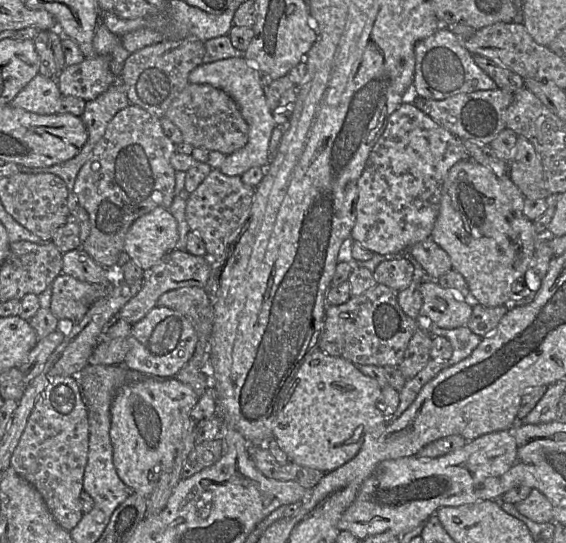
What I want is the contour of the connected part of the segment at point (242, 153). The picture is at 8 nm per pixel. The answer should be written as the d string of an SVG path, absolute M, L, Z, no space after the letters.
M243 56L202 63L189 74L189 83L210 84L229 94L237 103L242 117L248 125L248 141L246 145L226 155L219 168L219 171L227 176L241 177L244 172L252 167L266 168L271 160L269 141L276 124L261 84L261 74L257 67Z

